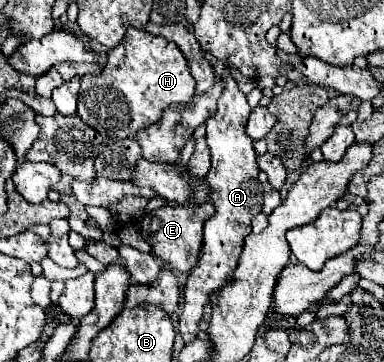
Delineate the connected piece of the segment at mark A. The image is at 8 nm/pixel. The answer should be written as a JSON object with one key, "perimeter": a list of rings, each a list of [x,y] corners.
{"perimeter":[[[228,72],[222,76],[224,80],[224,92],[218,98],[218,110],[212,118],[206,120],[206,144],[212,152],[212,168],[206,176],[206,184],[210,186],[212,192],[212,204],[216,206],[216,214],[212,218],[208,218],[204,222],[204,244],[202,244],[202,254],[200,254],[200,262],[198,266],[188,274],[186,286],[184,286],[184,308],[182,308],[182,316],[180,316],[180,334],[184,338],[184,344],[192,342],[198,334],[198,322],[202,318],[202,308],[208,304],[210,300],[210,292],[218,290],[220,286],[224,286],[234,272],[234,266],[238,264],[238,256],[242,252],[242,244],[244,238],[252,232],[250,222],[252,218],[262,210],[262,184],[258,182],[258,164],[256,164],[256,154],[252,148],[252,138],[244,132],[248,114],[250,114],[250,106],[246,102],[246,96],[238,90],[236,82],[228,76]]]}

